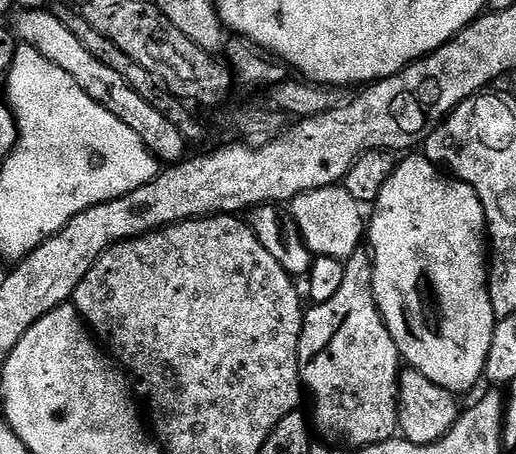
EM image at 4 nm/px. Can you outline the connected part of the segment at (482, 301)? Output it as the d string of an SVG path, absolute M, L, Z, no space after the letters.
M420 156L409 157L406 161L404 159L398 160L391 179L387 179L383 191L377 196L375 202L377 210L373 213L373 221L371 217L367 225L367 245L373 258L373 298L377 304L377 309L381 312L381 318L391 331L391 339L395 339L397 349L400 351L402 358L412 368L418 369L423 375L427 375L427 379L431 379L431 383L439 383L439 387L443 387L447 391L464 395L468 389L476 387L477 380L480 382L484 378L487 355L491 351L491 339L499 320L493 314L493 304L489 298L490 262L487 260L485 212L479 195L472 187L467 183L458 181L456 177L448 172L442 171L429 160L428 156Z

